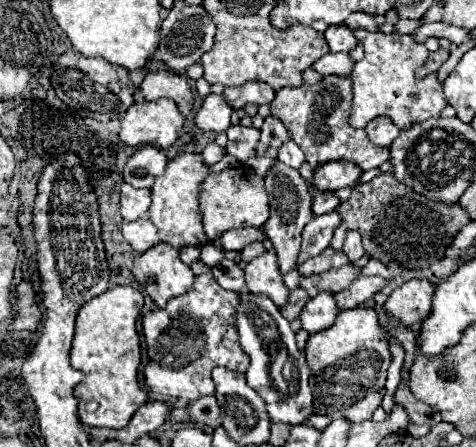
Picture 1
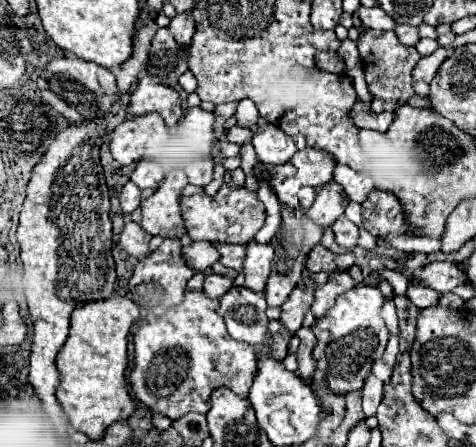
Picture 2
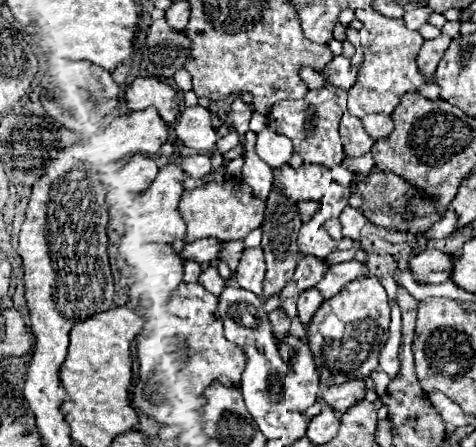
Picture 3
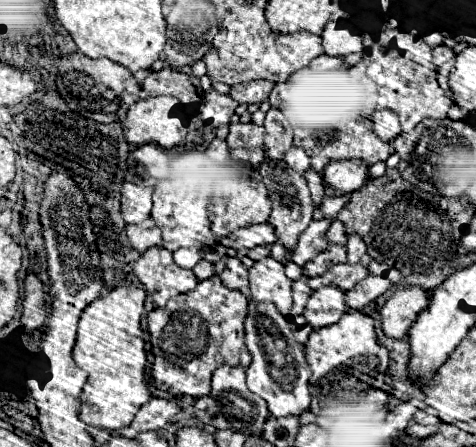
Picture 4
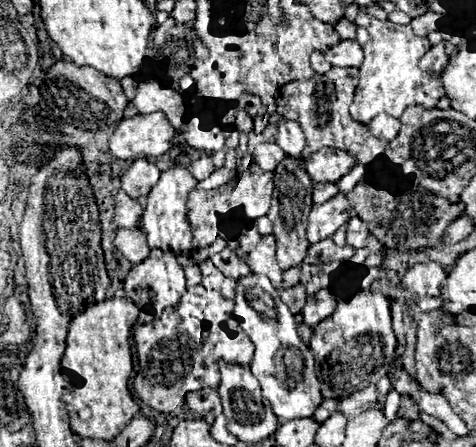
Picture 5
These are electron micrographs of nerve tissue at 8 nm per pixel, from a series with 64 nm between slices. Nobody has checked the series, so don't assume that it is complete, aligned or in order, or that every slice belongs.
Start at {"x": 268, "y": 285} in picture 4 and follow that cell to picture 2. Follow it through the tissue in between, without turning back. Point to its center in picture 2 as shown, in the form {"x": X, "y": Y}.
{"x": 257, "y": 266}

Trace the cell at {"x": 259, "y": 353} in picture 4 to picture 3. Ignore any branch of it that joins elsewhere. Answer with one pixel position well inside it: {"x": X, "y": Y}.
{"x": 275, "y": 392}

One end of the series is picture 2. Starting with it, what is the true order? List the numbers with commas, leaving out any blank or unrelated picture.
2, 3, 5, 1, 4

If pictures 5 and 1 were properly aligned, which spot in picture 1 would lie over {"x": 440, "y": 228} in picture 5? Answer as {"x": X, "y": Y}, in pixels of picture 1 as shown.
{"x": 435, "y": 239}

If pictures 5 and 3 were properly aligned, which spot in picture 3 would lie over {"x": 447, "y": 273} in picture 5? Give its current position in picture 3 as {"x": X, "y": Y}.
{"x": 443, "y": 263}

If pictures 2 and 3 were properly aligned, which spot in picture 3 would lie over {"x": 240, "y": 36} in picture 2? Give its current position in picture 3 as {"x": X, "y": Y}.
{"x": 233, "y": 33}

